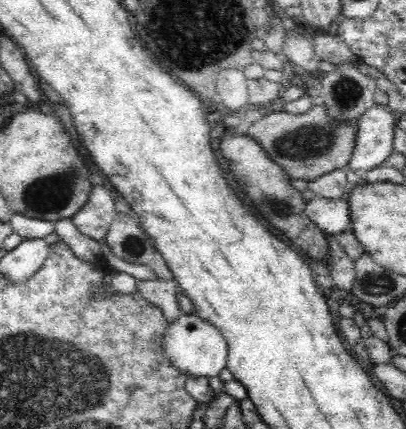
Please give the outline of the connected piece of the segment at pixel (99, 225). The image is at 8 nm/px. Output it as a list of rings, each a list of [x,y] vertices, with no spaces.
[[[94,185],[85,205],[72,217],[72,222],[83,235],[101,242],[115,217],[115,202],[109,190]]]

